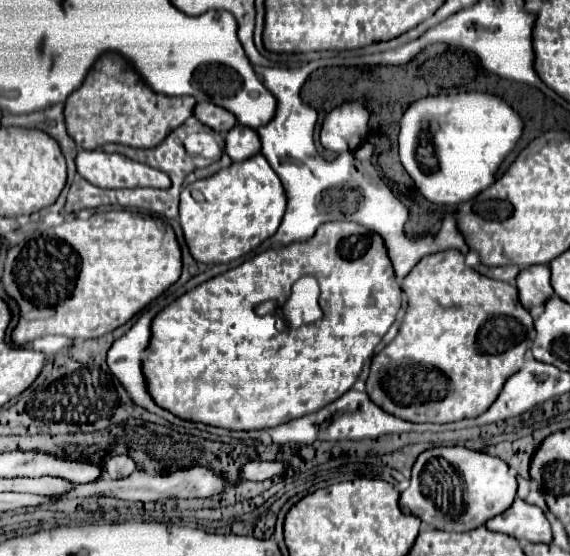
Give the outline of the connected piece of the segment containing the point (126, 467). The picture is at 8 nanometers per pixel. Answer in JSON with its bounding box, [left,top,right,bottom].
[105,455,135,479]

